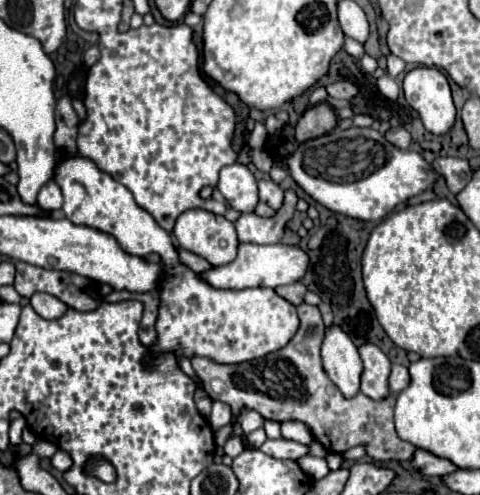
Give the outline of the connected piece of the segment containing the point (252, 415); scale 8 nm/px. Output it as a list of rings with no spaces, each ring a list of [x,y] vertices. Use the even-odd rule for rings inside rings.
[[[243,408],[243,410],[235,416],[235,420],[239,422],[239,426],[241,426],[241,430],[243,430],[245,434],[261,428],[263,422],[265,422],[265,418],[263,418],[259,412],[253,412],[253,410],[249,410],[249,408]]]

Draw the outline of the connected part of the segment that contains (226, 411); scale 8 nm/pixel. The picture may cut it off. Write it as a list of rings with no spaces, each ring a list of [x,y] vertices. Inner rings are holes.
[[[213,402],[213,412],[211,412],[211,418],[209,418],[213,430],[217,430],[217,428],[229,424],[231,420],[233,420],[233,412],[231,412],[231,408],[229,408],[227,404]]]

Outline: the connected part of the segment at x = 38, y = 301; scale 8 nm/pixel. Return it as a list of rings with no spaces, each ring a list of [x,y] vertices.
[[[45,292],[33,294],[31,296],[31,306],[45,320],[57,320],[57,318],[61,318],[69,310],[69,306],[65,302],[57,300],[55,296],[45,294]]]

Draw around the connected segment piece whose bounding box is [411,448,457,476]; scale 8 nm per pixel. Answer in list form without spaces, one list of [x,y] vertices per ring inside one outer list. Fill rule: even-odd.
[[[419,450],[413,454],[413,460],[411,464],[423,474],[423,476],[443,476],[443,474],[451,474],[457,470],[457,466],[453,466],[449,460],[443,460],[443,458],[437,458],[433,456],[431,452],[425,452],[425,450]]]

